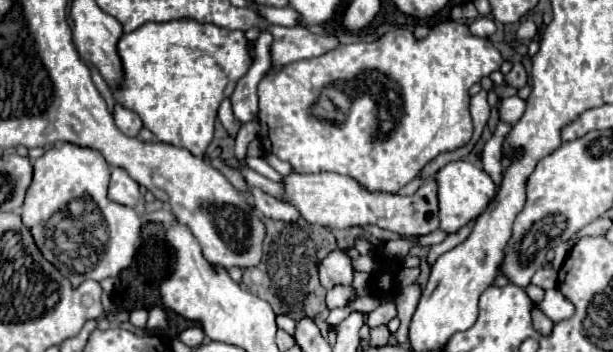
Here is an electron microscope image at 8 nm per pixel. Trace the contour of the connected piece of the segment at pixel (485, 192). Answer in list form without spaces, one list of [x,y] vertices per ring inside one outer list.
[[[457,160],[457,162],[443,166],[437,172],[437,184],[439,184],[439,220],[441,220],[441,230],[445,230],[447,234],[457,232],[471,218],[485,212],[487,204],[495,196],[493,180],[479,166],[467,160]]]

